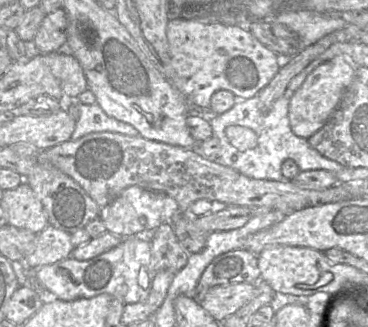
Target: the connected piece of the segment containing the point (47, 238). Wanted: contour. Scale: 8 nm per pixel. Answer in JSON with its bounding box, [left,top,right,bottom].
[23,225,73,269]

